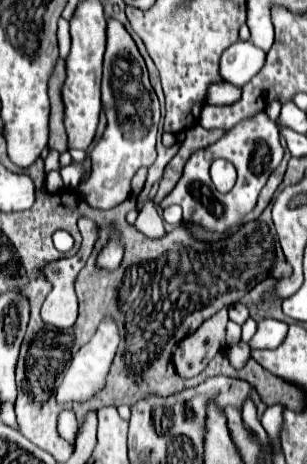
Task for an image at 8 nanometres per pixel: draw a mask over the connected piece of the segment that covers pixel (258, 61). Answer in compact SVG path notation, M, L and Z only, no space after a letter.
M236 41L230 45L220 59L220 75L234 83L246 85L266 63L266 53L260 47L254 47L250 41Z

